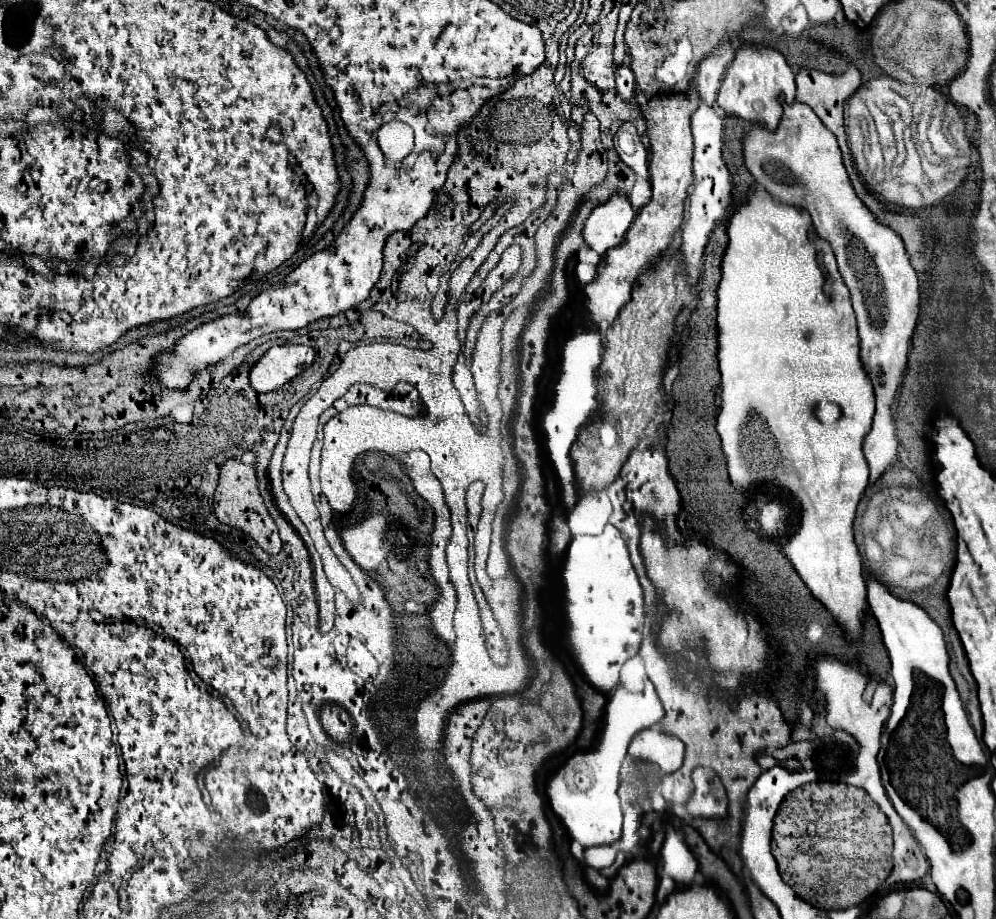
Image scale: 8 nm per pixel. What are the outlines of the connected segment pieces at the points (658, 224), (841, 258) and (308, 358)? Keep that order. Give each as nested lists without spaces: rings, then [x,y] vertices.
[[[690,87],[686,95],[660,95],[652,97],[644,107],[646,131],[652,147],[650,159],[650,183],[652,183],[652,199],[644,205],[634,219],[632,227],[626,233],[626,241],[608,251],[604,257],[602,267],[598,267],[598,277],[584,287],[586,295],[586,309],[594,327],[602,325],[604,321],[612,325],[618,317],[618,311],[630,301],[632,287],[636,285],[640,273],[650,269],[654,261],[660,259],[660,253],[672,243],[674,233],[682,225],[684,217],[684,203],[688,197],[688,187],[692,183],[692,153],[694,153],[694,139],[690,129],[690,115],[698,107],[698,93]]]
[[[798,101],[792,105],[784,103],[784,115],[774,133],[760,125],[750,127],[744,135],[744,161],[756,183],[776,201],[810,213],[816,235],[830,243],[840,275],[850,289],[858,319],[860,355],[876,395],[872,431],[864,441],[870,483],[874,483],[898,459],[892,401],[906,371],[908,347],[920,313],[918,275],[910,265],[902,237],[888,225],[882,225],[854,193],[834,133],[822,125],[808,105]]]
[[[280,345],[270,347],[266,355],[252,367],[250,383],[258,393],[276,391],[308,369],[314,361],[314,349],[306,345]]]

